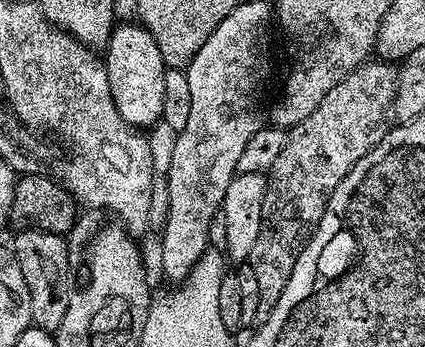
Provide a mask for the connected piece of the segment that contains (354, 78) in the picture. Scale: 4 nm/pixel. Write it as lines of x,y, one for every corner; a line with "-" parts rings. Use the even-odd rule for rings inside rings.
380,58
363,63
347,74
339,86
327,90
327,98
303,122
288,129
283,150
267,173
259,238
255,238
255,247
247,261
255,270
259,286
257,324
267,322
267,314
279,302
279,294
283,294
299,254
319,226
319,218
323,218
335,186
347,178
355,162
385,137
396,89
397,68
392,63

